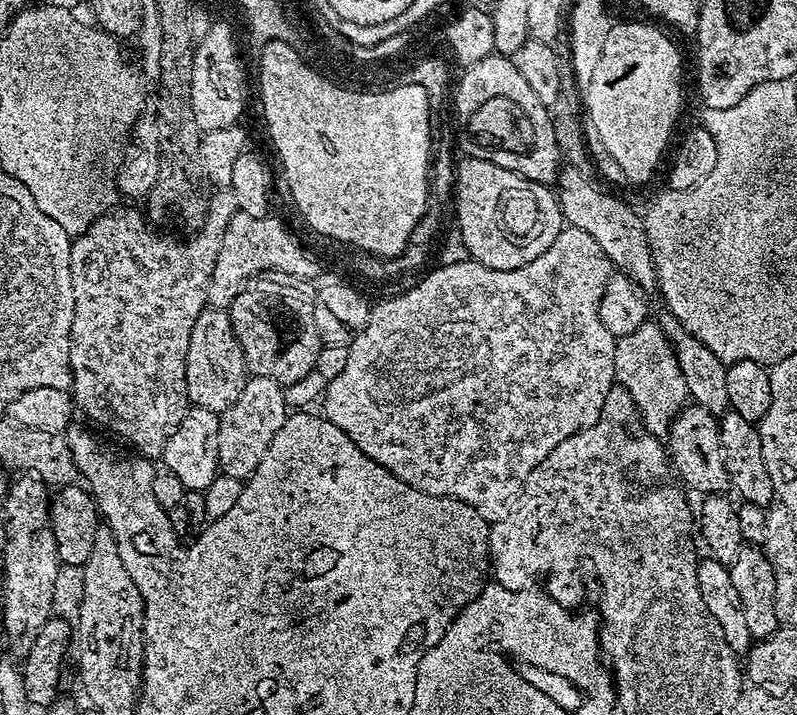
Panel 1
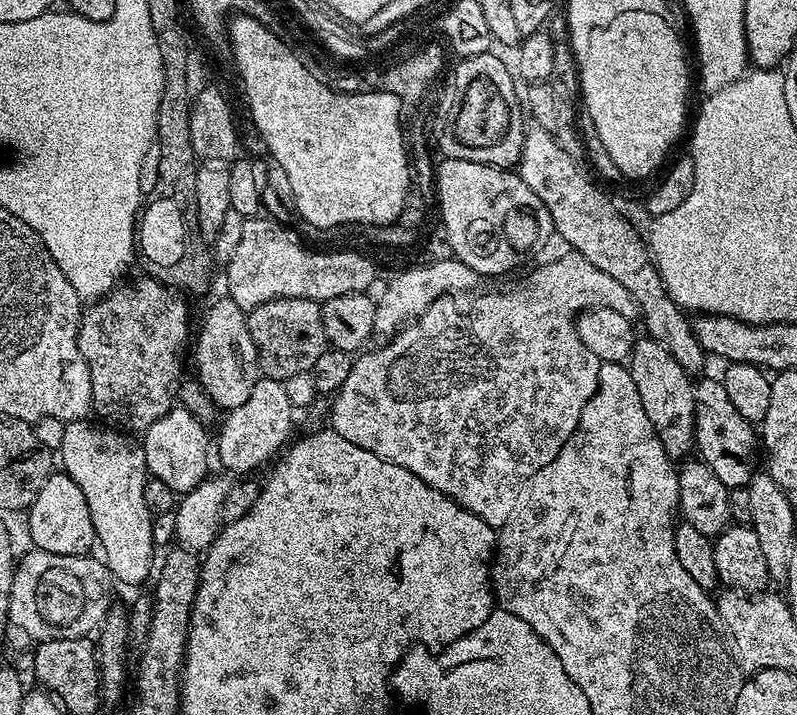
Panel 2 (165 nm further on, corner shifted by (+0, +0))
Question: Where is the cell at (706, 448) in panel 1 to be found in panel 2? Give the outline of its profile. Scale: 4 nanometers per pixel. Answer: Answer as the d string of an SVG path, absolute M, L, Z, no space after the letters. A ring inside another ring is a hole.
M640 338L633 344L630 371L634 386L638 386L638 398L642 398L642 410L656 427L666 454L673 462L691 457L696 447L696 399L689 373L678 366L666 345L651 338Z

